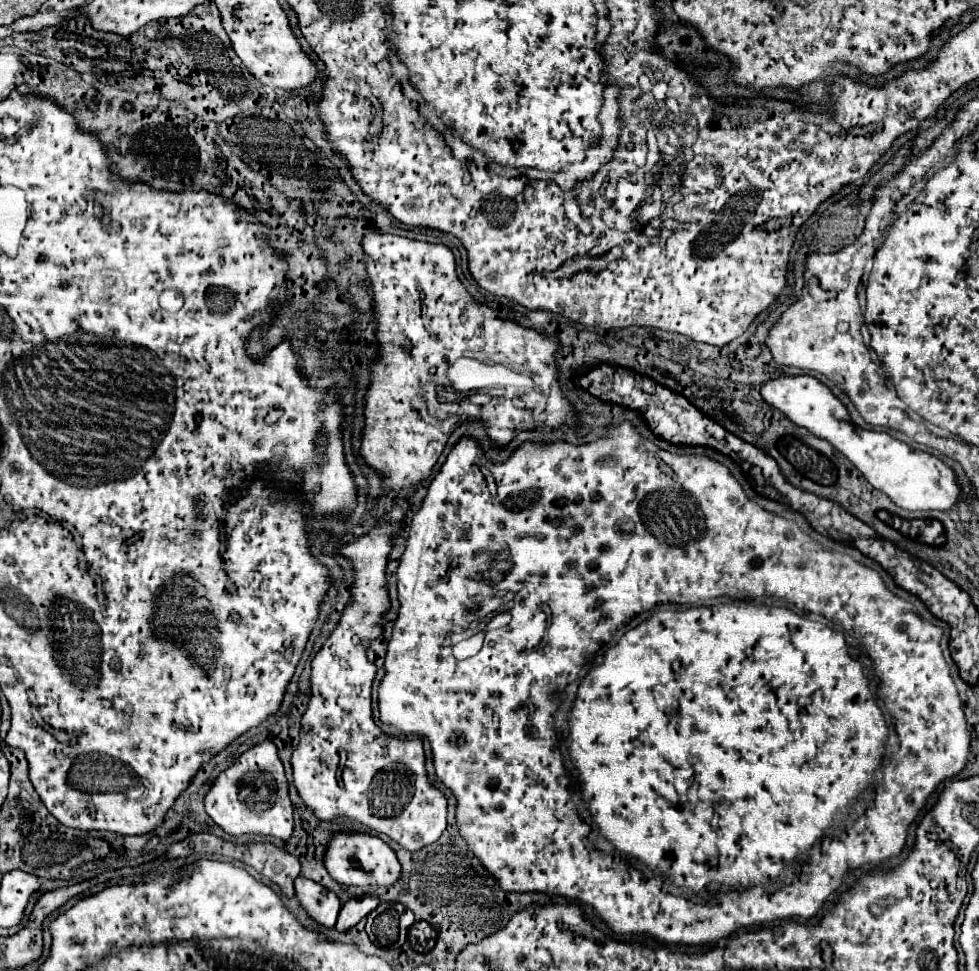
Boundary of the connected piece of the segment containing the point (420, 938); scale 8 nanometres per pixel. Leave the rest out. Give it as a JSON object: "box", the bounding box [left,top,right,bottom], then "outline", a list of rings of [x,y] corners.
{"box":[409,921,437,953],"outline":[[[417,921],[411,927],[409,943],[417,953],[429,953],[429,949],[435,947],[435,941],[437,941],[435,929],[431,929],[431,925],[427,925],[425,921]]]}

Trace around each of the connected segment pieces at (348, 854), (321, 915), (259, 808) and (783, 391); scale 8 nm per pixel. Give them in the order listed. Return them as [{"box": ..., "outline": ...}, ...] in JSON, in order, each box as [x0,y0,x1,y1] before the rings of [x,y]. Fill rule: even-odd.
[{"box":[325,833,401,887],"outline":[[[337,833],[327,845],[325,865],[343,887],[391,887],[401,879],[401,863],[395,851],[379,837],[365,833]]]},{"box":[295,875,341,927],"outline":[[[299,875],[295,881],[295,897],[299,899],[305,913],[323,927],[333,927],[341,909],[341,903],[335,893],[323,889],[319,883]]]},{"box":[205,741,293,841],"outline":[[[263,741],[237,757],[237,761],[215,779],[205,797],[205,811],[233,837],[265,835],[287,841],[293,835],[293,805],[287,795],[287,779],[277,747],[271,741]]]},{"box":[761,375,961,511],"outline":[[[811,375],[799,377],[779,377],[761,387],[763,399],[781,409],[795,425],[809,429],[817,437],[827,439],[837,451],[841,451],[863,477],[879,491],[889,495],[889,499],[909,511],[953,511],[957,507],[961,487],[957,483],[955,471],[939,457],[925,451],[911,451],[911,447],[887,433],[865,431],[857,427],[847,407],[833,395],[833,391]]]}]

